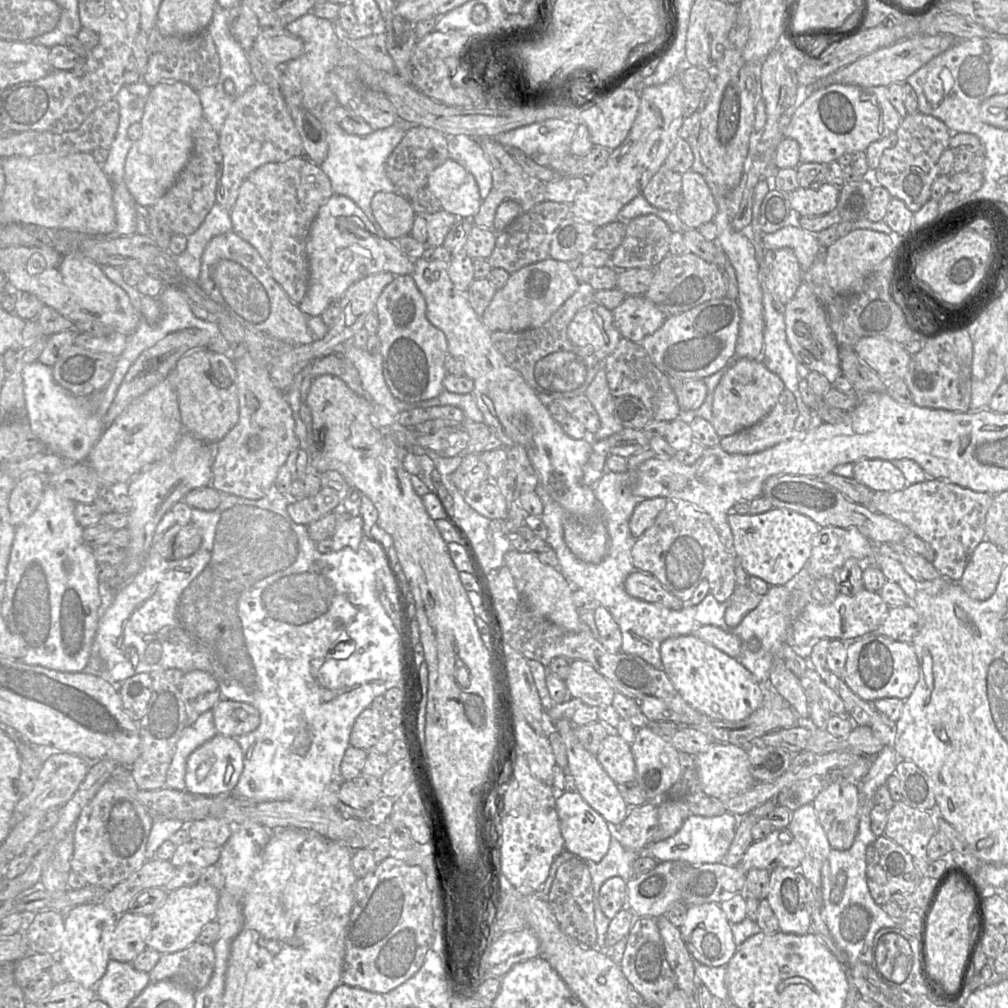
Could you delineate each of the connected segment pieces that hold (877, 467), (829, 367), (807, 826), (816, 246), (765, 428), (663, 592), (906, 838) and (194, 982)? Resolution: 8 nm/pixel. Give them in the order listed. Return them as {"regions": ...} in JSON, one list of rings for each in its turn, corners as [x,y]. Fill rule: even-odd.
{"regions":[[[[862,459],[853,465],[853,478],[873,491],[900,491],[907,486],[901,470],[891,461]]],[[[801,283],[794,297],[785,305],[784,320],[787,342],[797,361],[824,375],[833,384],[842,375],[839,346],[828,324],[825,309],[806,283]]],[[[806,804],[793,811],[787,828],[804,851],[800,873],[816,890],[820,891],[821,868],[832,848],[813,804]]],[[[786,225],[774,233],[762,235],[762,245],[765,250],[791,248],[798,259],[802,273],[813,265],[823,250],[816,233],[792,225]]],[[[784,389],[773,409],[756,424],[721,438],[720,447],[729,454],[754,454],[794,435],[799,410],[793,393]]],[[[634,571],[624,582],[625,591],[633,598],[659,604],[671,610],[679,610],[685,604],[672,595],[652,575],[642,571]]],[[[903,801],[894,802],[893,808],[888,811],[884,836],[902,846],[912,856],[914,864],[922,876],[927,876],[927,869],[931,862],[927,855],[927,846],[935,833],[934,814],[929,811],[913,808]]],[[[195,941],[183,950],[161,954],[159,961],[148,974],[151,983],[173,980],[198,992],[208,984],[214,966],[213,946]]]]}

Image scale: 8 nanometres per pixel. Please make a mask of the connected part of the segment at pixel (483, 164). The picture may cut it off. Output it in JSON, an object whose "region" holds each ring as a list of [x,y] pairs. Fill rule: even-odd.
{"region":[[[446,135],[449,158],[462,165],[476,180],[484,200],[492,189],[491,165],[478,139],[466,135]]]}

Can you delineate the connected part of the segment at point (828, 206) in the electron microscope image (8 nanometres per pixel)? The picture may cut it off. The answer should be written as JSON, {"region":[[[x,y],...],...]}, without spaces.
{"region":[[[823,183],[817,189],[799,187],[788,194],[790,207],[798,214],[806,217],[824,215],[835,209],[840,188]]]}

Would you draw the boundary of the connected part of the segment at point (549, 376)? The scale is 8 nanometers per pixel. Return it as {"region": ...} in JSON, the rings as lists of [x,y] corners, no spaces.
{"region":[[[581,283],[574,295],[541,327],[521,332],[491,332],[494,347],[536,392],[552,399],[584,395],[597,372],[603,367],[603,362],[573,345],[567,336],[568,325],[581,309],[593,302],[594,294],[595,290],[590,284]]]}

